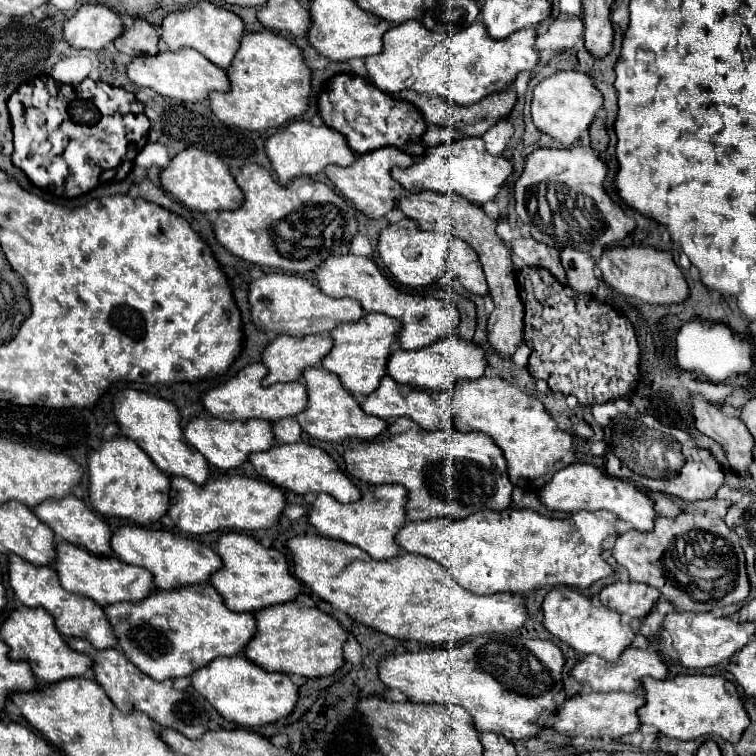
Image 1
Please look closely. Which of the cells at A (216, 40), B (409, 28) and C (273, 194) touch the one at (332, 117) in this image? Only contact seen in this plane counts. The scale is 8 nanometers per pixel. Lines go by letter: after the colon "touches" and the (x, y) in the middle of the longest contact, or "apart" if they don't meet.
A: apart
B: touches (377, 87)
C: apart

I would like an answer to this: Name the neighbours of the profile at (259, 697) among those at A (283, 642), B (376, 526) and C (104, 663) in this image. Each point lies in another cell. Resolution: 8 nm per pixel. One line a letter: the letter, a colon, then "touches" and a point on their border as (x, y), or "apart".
A: touches (263, 667)
B: apart
C: touches (201, 695)

